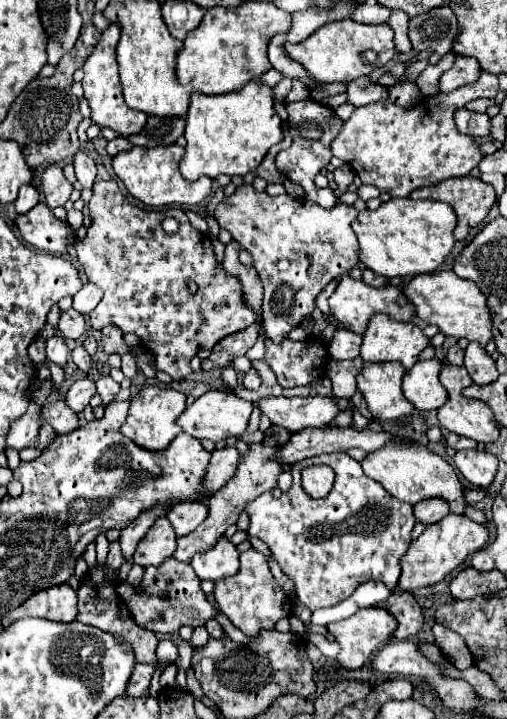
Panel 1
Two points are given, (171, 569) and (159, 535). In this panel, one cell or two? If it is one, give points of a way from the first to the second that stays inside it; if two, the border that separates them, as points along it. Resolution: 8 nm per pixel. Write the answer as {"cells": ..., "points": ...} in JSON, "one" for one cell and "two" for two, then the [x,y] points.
{"cells":"two","points":[[145,569],[148,566],[160,566],[160,564],[164,563],[164,560],[173,557]]}

